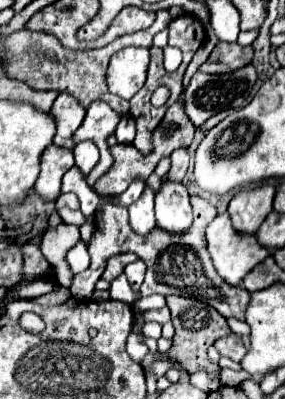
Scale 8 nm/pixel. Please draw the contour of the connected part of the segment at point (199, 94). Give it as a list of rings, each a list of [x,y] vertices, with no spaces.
[[[247,65],[247,67],[237,69],[233,73],[227,73],[227,75],[207,75],[207,73],[197,71],[193,75],[191,83],[187,85],[185,93],[183,93],[185,113],[191,119],[191,123],[195,127],[199,127],[201,123],[205,123],[209,117],[213,117],[219,111],[237,109],[237,107],[245,105],[249,95],[251,95],[251,91],[253,91],[253,87],[255,87],[255,81],[257,81],[257,73],[255,73],[253,65]]]

